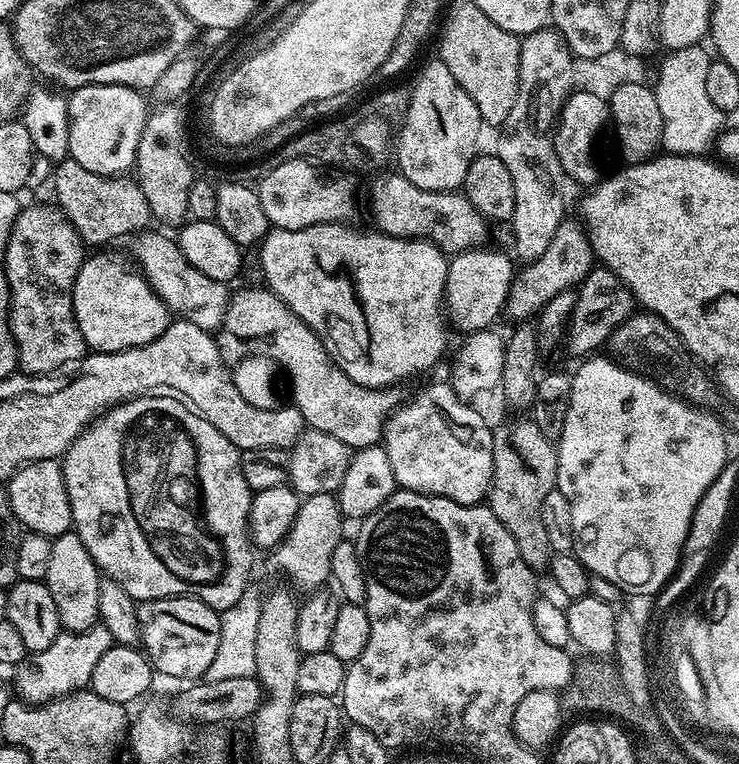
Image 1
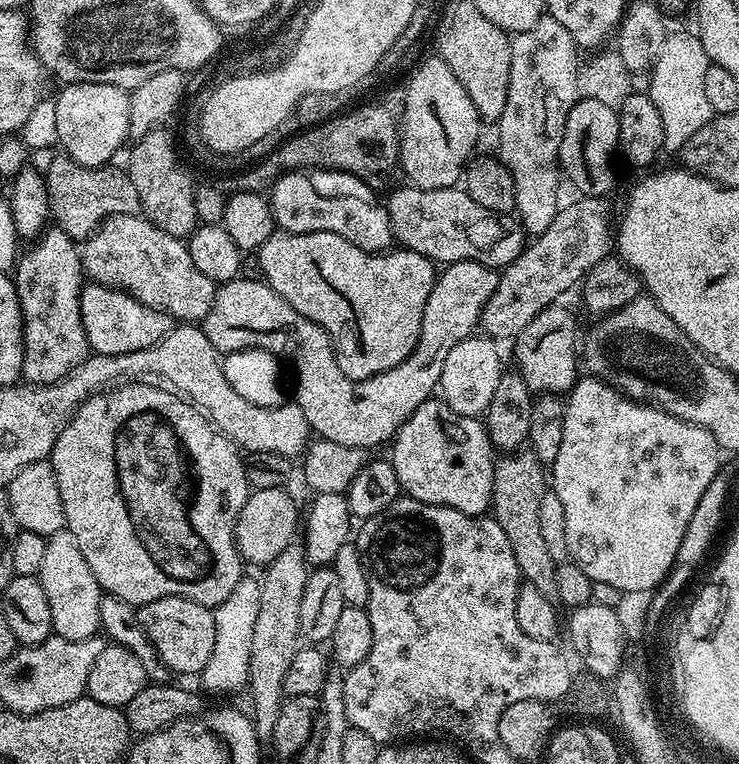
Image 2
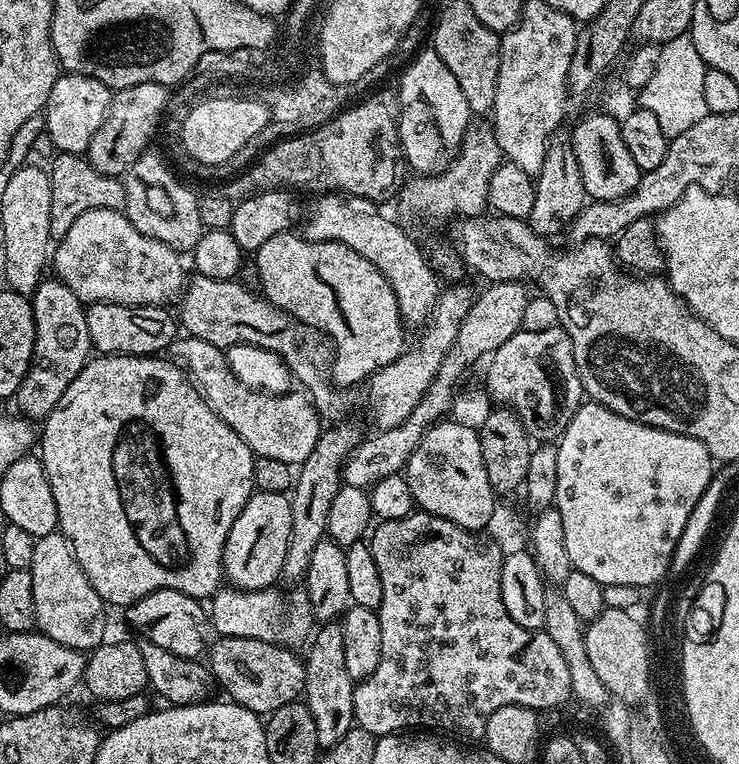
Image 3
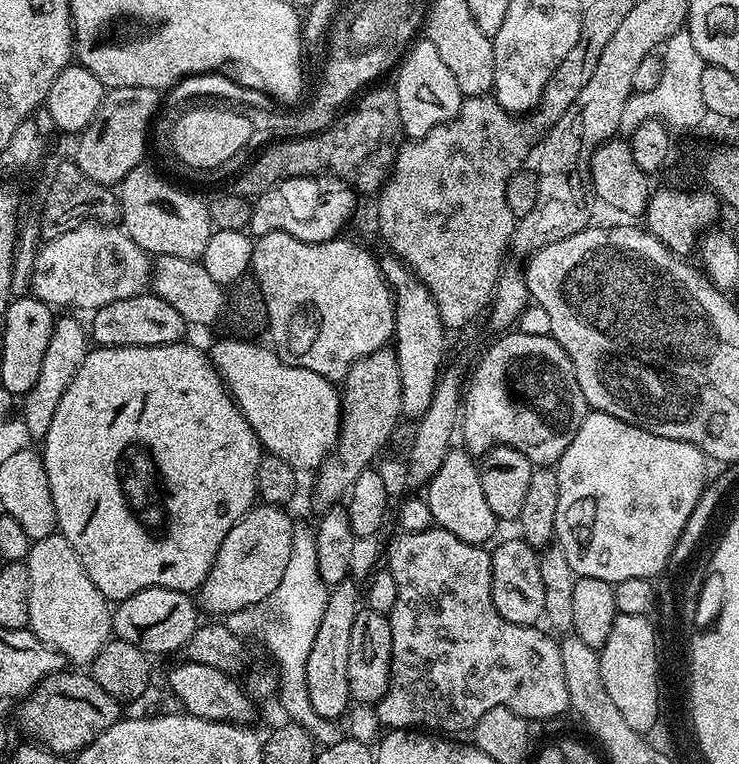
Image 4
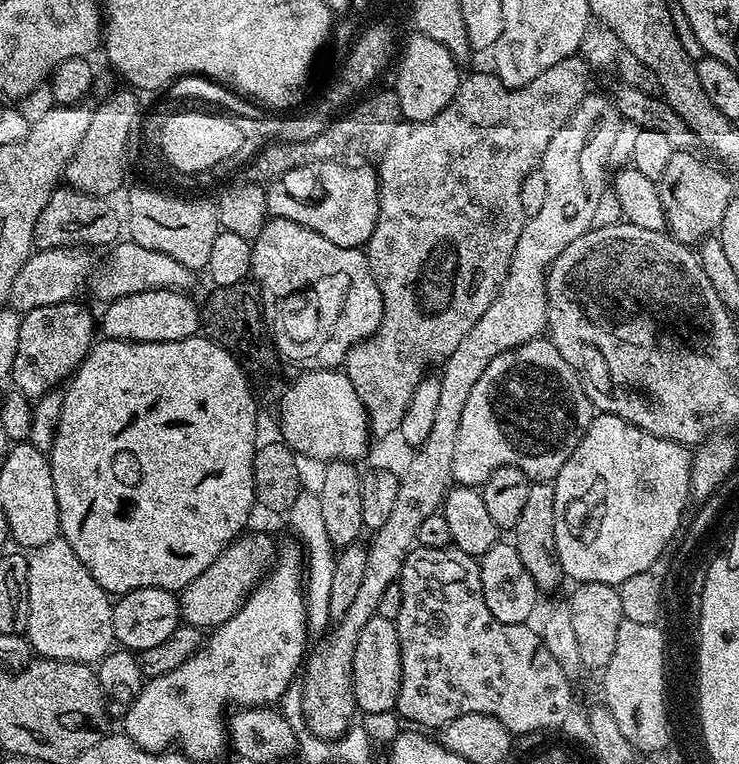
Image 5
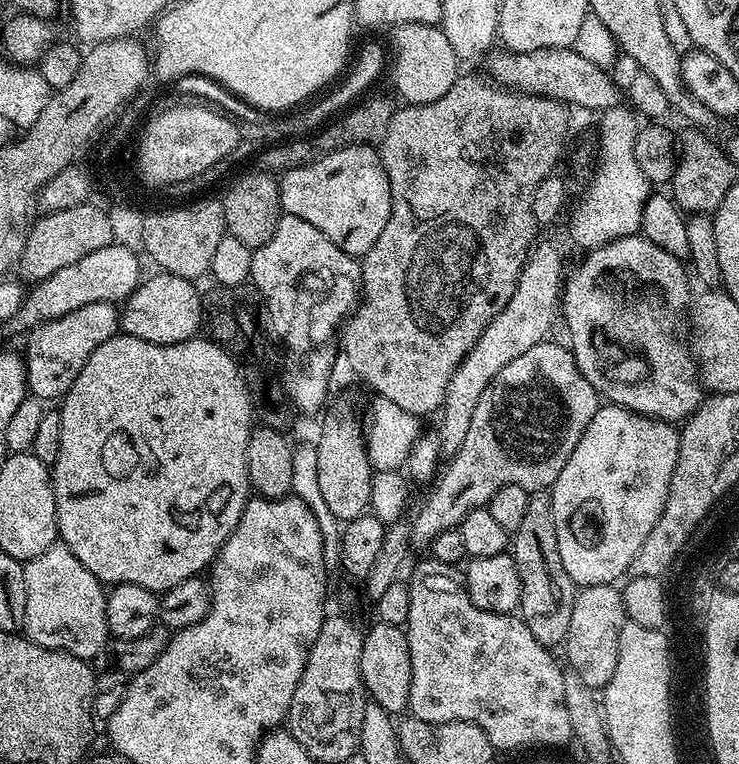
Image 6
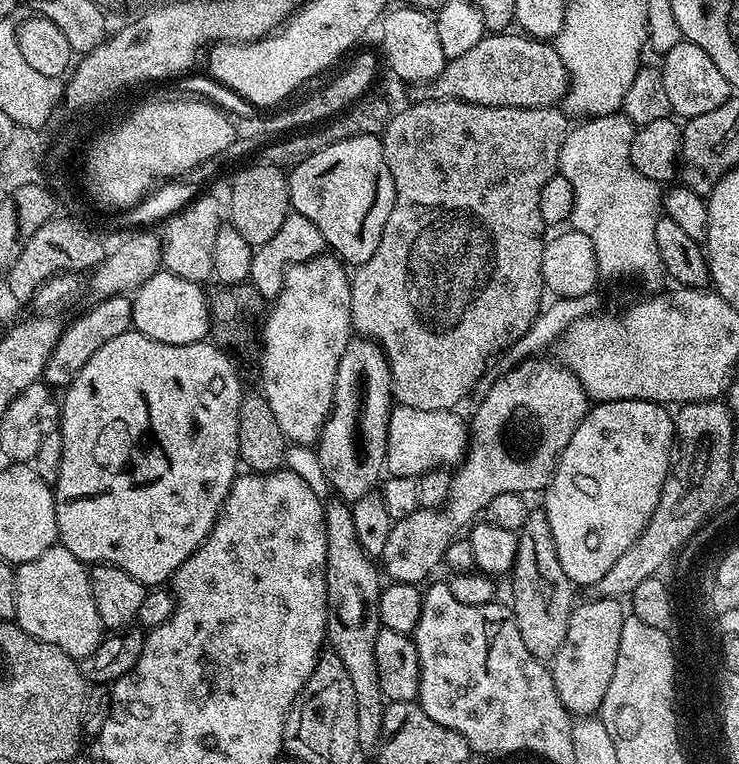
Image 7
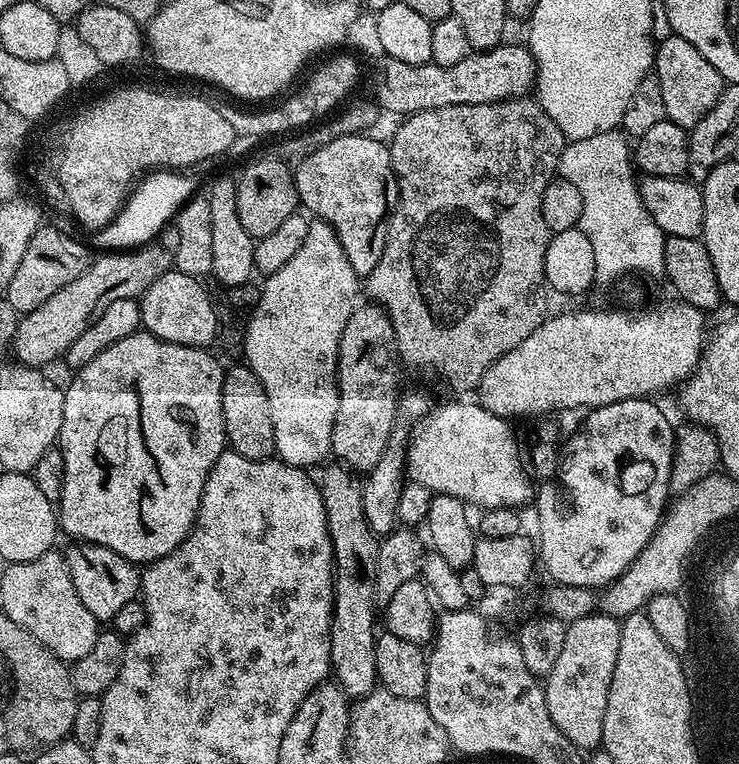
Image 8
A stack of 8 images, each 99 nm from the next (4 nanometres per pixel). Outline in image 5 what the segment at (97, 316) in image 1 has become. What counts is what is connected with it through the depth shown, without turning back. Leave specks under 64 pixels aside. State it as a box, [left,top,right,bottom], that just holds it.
[98,290,201,342]

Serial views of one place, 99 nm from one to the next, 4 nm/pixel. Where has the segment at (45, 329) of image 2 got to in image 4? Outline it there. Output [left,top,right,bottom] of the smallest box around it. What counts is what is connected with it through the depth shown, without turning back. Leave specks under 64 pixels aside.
[22,314,90,441]

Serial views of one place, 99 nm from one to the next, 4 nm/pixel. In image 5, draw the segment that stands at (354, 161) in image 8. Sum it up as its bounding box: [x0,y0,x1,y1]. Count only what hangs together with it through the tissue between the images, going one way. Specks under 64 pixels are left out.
[266,162,380,249]

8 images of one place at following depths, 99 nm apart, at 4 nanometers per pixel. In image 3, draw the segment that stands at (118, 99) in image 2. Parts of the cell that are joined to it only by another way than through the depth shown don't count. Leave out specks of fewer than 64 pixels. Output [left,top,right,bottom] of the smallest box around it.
[42,72,113,153]

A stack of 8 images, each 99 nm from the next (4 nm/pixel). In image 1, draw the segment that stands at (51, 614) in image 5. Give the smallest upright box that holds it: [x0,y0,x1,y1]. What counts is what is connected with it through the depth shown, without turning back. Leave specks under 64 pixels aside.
[46,530,102,632]

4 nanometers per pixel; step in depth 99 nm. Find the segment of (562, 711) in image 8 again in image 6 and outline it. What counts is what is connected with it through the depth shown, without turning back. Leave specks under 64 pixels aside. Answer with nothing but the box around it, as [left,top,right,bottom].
[562,584,626,690]

